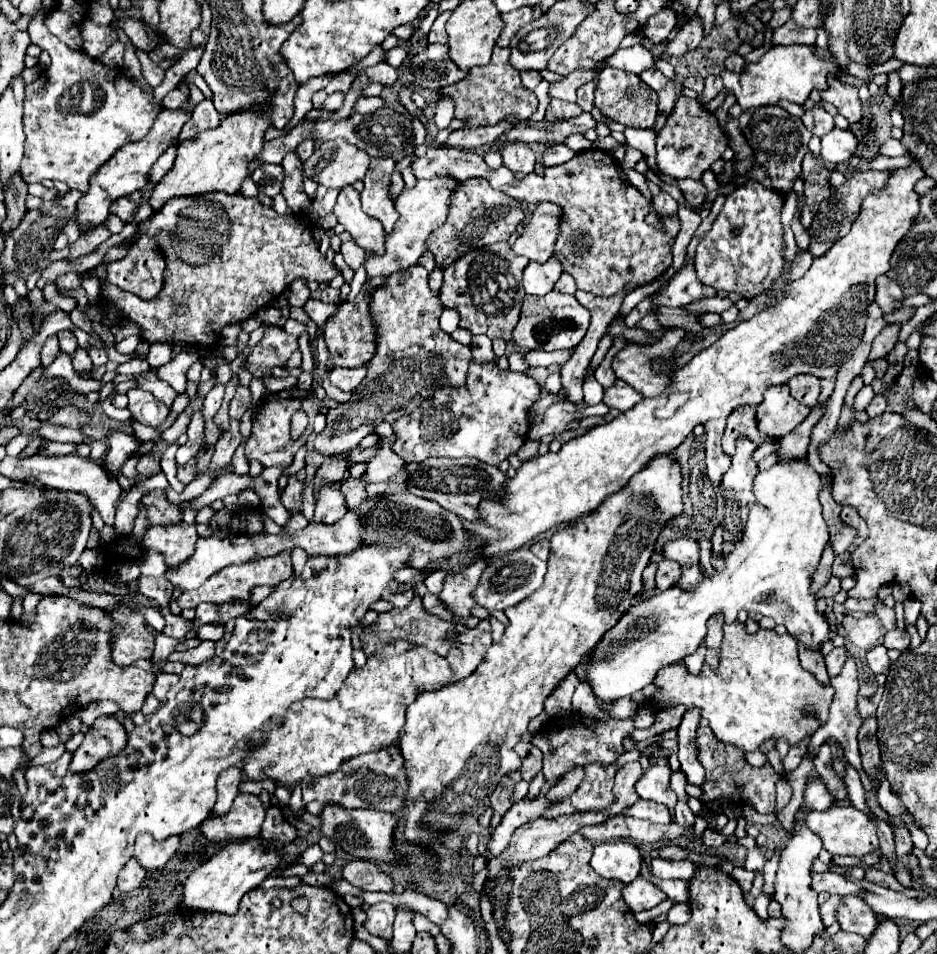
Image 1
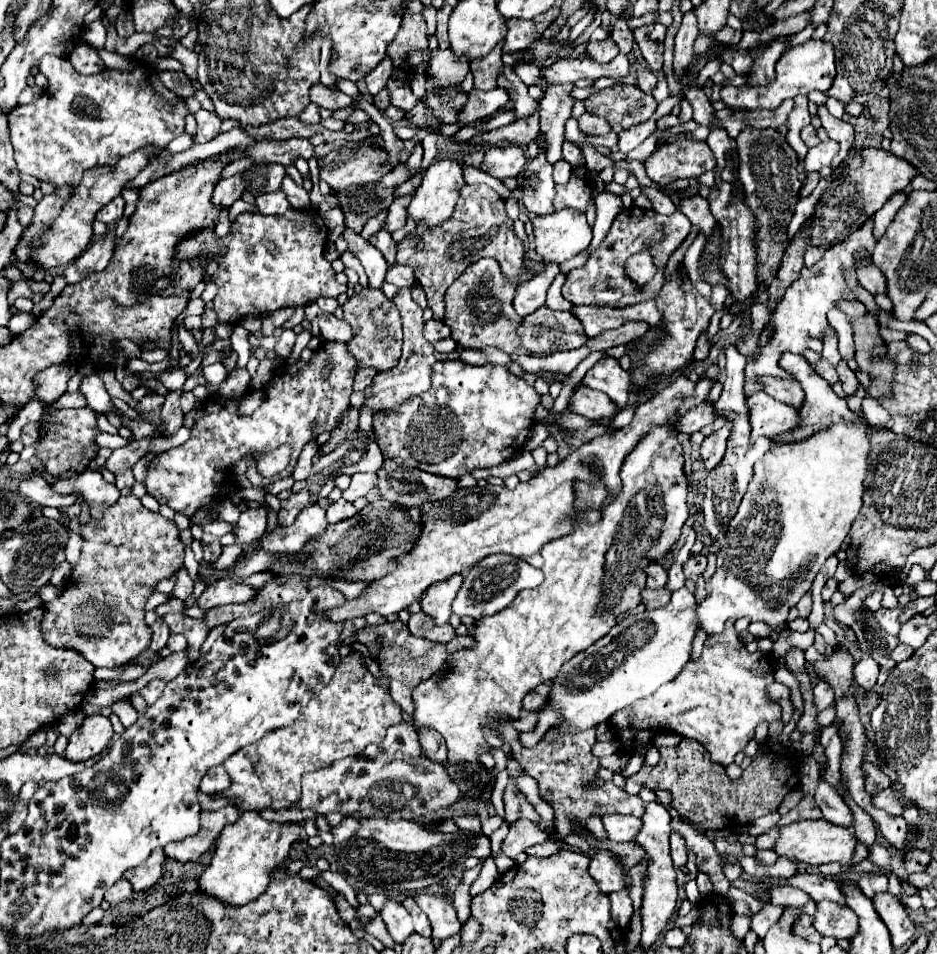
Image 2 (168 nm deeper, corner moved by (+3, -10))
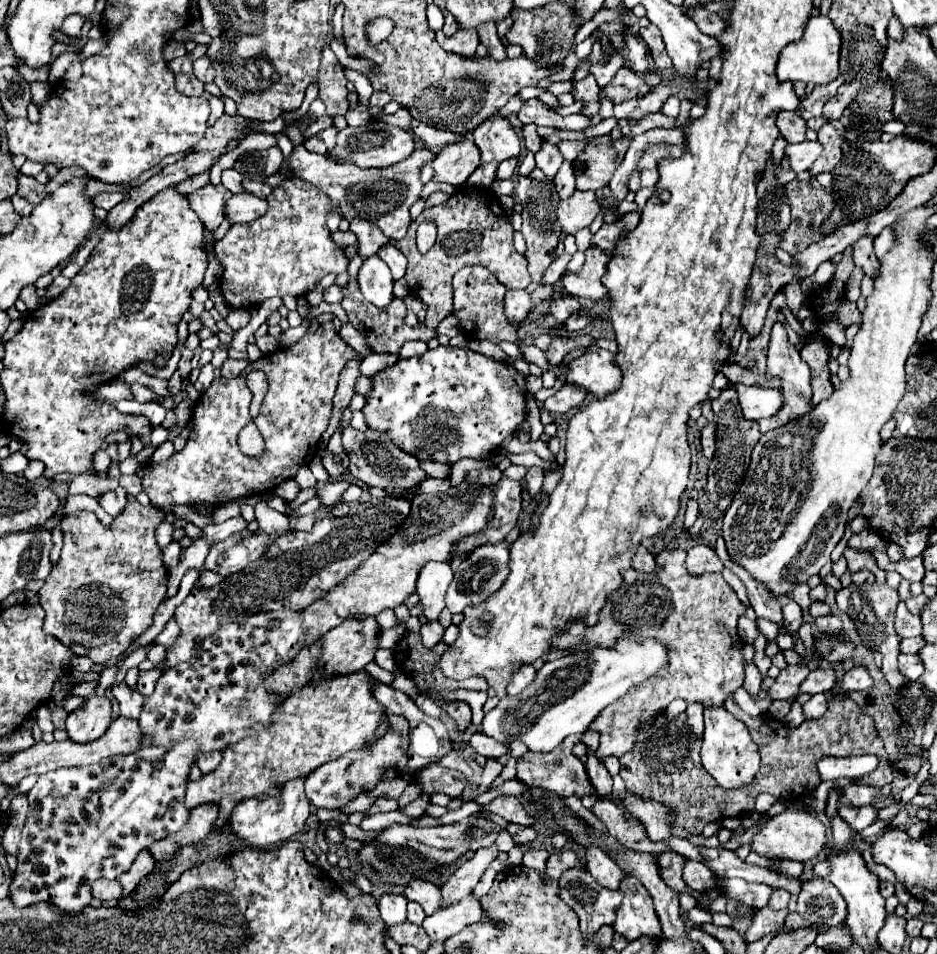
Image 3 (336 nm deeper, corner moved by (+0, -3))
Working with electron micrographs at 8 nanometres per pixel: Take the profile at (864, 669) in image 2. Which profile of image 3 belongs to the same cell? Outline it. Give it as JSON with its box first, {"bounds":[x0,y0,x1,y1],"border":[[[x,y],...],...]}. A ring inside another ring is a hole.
{"bounds":[831,667,873,695],"border":[[[851,667],[849,671],[845,671],[843,679],[837,681],[837,685],[831,689],[833,695],[841,695],[841,693],[851,693],[851,691],[867,691],[873,687],[873,679],[867,673],[865,667]]]}

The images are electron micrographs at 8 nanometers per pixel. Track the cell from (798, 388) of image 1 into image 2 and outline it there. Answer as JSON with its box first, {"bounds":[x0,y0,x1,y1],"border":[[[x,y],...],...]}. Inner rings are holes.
{"bounds":[764,378,804,410],"border":[[[770,378],[770,382],[766,382],[764,386],[764,392],[770,394],[774,400],[778,402],[784,402],[796,410],[802,408],[802,402],[804,402],[804,390],[800,388],[800,384],[796,380],[776,380],[776,378]]]}

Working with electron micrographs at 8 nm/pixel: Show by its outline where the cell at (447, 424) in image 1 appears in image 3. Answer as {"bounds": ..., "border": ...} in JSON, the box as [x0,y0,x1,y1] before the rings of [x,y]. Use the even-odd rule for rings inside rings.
{"bounds":[363,345,525,463],"border":[[[449,345],[427,349],[421,357],[399,359],[385,371],[375,373],[371,383],[373,387],[367,393],[367,405],[363,407],[367,425],[375,431],[389,433],[397,447],[417,459],[455,463],[463,457],[489,457],[525,421],[525,379],[513,365],[495,361],[471,349],[457,349]]]}

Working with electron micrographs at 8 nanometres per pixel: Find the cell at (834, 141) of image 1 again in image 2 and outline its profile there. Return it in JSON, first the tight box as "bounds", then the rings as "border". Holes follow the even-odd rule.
{"bounds":[804,140,840,172],"border":[[[826,140],[826,142],[820,142],[818,146],[810,148],[806,154],[806,160],[804,160],[806,172],[816,172],[824,166],[830,166],[834,156],[838,154],[838,150],[840,150],[840,144],[834,140]]]}

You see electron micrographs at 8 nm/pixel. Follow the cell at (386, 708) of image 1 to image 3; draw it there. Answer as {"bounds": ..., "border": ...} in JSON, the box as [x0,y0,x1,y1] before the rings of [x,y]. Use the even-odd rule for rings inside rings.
{"bounds":[149,671,385,861],"border":[[[365,671],[331,679],[321,677],[317,683],[313,681],[303,691],[285,699],[267,727],[249,729],[243,741],[233,743],[233,747],[225,747],[223,759],[215,771],[201,775],[199,781],[187,781],[185,807],[193,809],[189,813],[189,821],[175,837],[153,843],[149,847],[151,857],[155,861],[169,859],[181,845],[205,839],[213,829],[215,817],[215,829],[221,829],[229,821],[233,807],[245,797],[259,793],[279,795],[279,785],[287,779],[305,777],[319,765],[333,761],[351,749],[361,749],[365,739],[375,733],[375,727],[383,721],[383,717],[385,709],[375,701],[371,681]],[[203,803],[215,803],[219,807],[219,815],[215,805]]]}

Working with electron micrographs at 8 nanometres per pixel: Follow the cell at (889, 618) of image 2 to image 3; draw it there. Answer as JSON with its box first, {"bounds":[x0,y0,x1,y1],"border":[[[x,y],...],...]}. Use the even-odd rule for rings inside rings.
{"bounds":[895,601,921,637],"border":[[[901,601],[895,613],[895,629],[899,633],[899,637],[915,637],[921,635],[921,617],[919,615],[911,615],[905,607],[905,603]]]}

